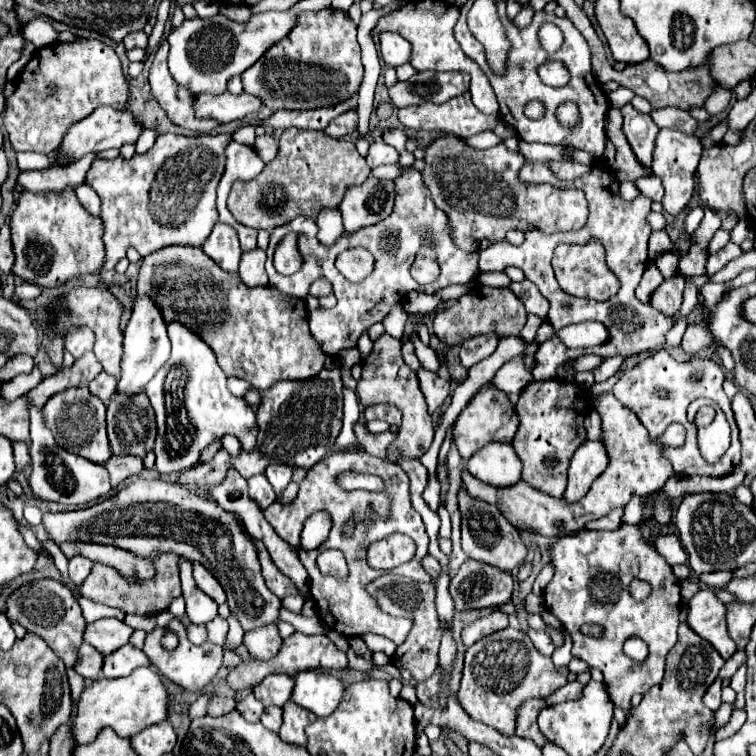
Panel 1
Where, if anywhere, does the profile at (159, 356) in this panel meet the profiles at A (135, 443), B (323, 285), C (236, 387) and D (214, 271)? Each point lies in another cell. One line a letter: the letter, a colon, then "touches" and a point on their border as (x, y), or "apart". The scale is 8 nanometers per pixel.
A: touches (130, 393)
B: apart
C: apart
D: touches (156, 303)

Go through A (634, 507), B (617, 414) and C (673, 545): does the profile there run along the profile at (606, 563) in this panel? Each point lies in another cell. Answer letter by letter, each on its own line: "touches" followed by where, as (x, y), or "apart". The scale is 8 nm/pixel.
A: touches (630, 523)
B: touches (573, 532)
C: touches (661, 554)

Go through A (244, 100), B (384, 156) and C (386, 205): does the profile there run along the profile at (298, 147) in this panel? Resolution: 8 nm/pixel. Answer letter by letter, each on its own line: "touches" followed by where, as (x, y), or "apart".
A: apart
B: touches (368, 164)
C: touches (352, 186)

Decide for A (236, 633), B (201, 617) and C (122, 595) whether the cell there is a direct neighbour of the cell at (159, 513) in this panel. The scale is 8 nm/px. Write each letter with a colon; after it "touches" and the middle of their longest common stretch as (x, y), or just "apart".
A: touches (238, 621)
B: touches (187, 558)
C: touches (171, 552)

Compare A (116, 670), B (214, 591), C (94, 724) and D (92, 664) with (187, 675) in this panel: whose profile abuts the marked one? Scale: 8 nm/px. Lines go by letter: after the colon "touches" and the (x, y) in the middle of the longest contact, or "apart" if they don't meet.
A: touches (146, 655)
B: apart
C: touches (157, 670)
D: apart

